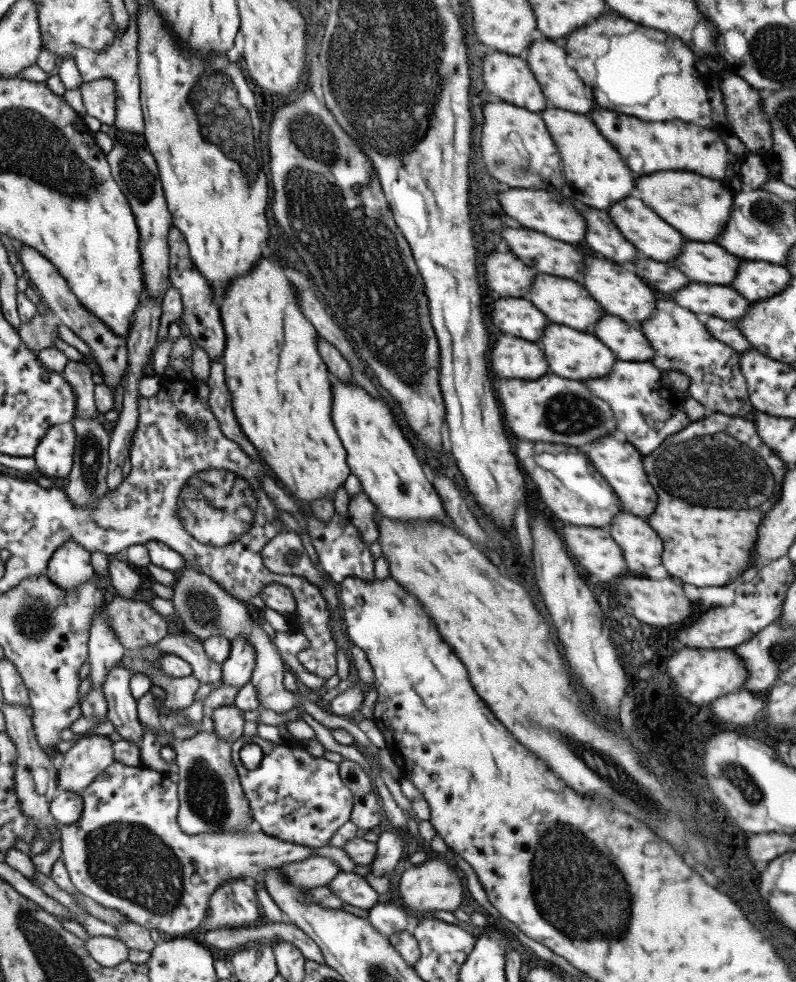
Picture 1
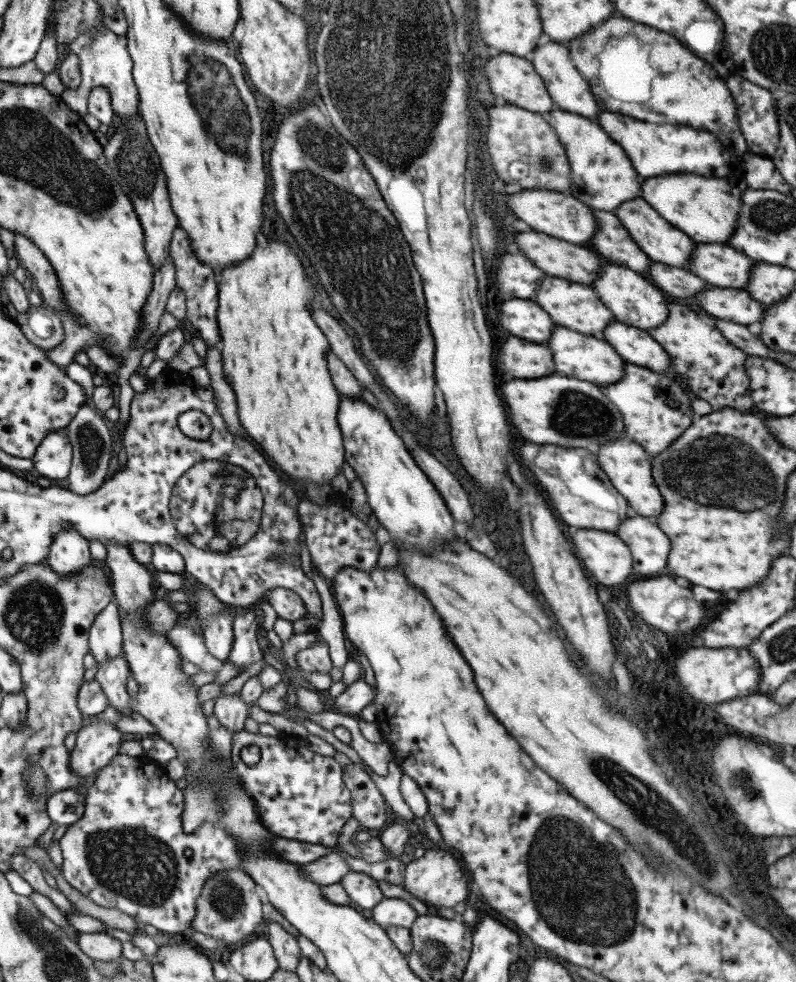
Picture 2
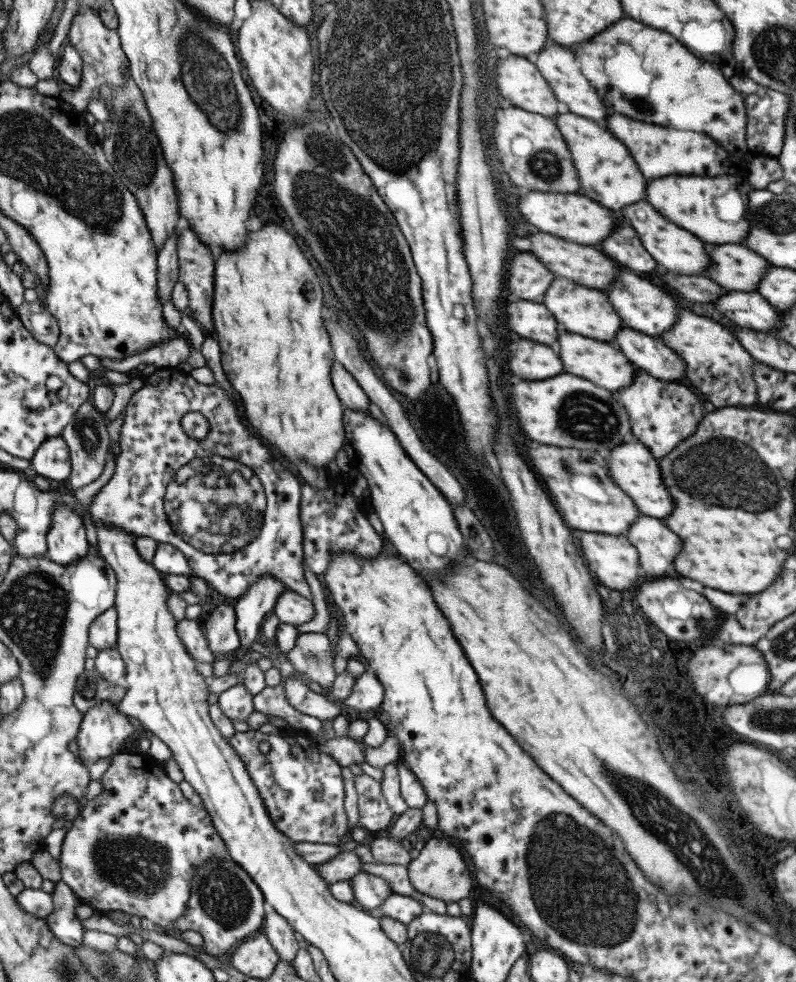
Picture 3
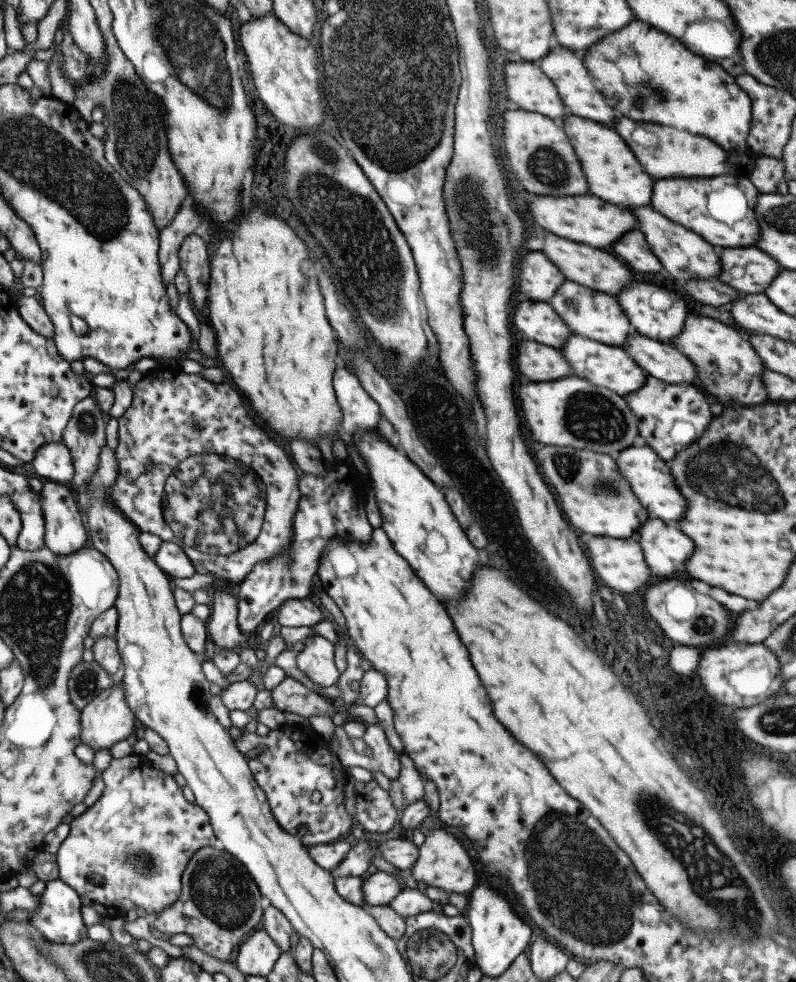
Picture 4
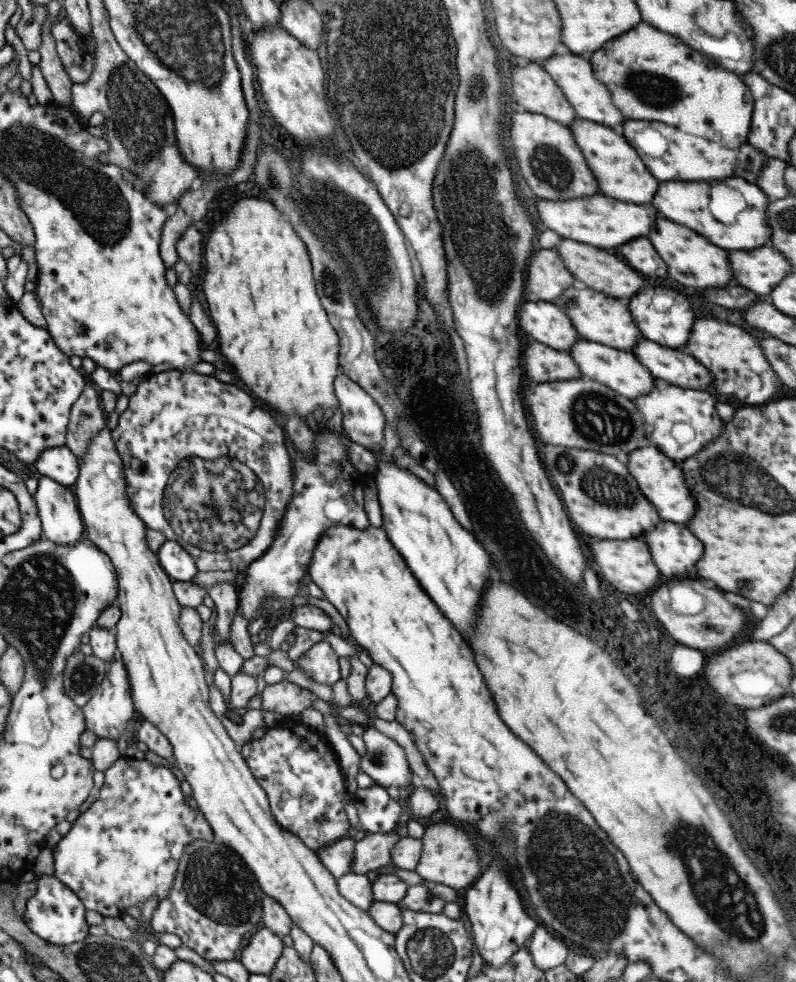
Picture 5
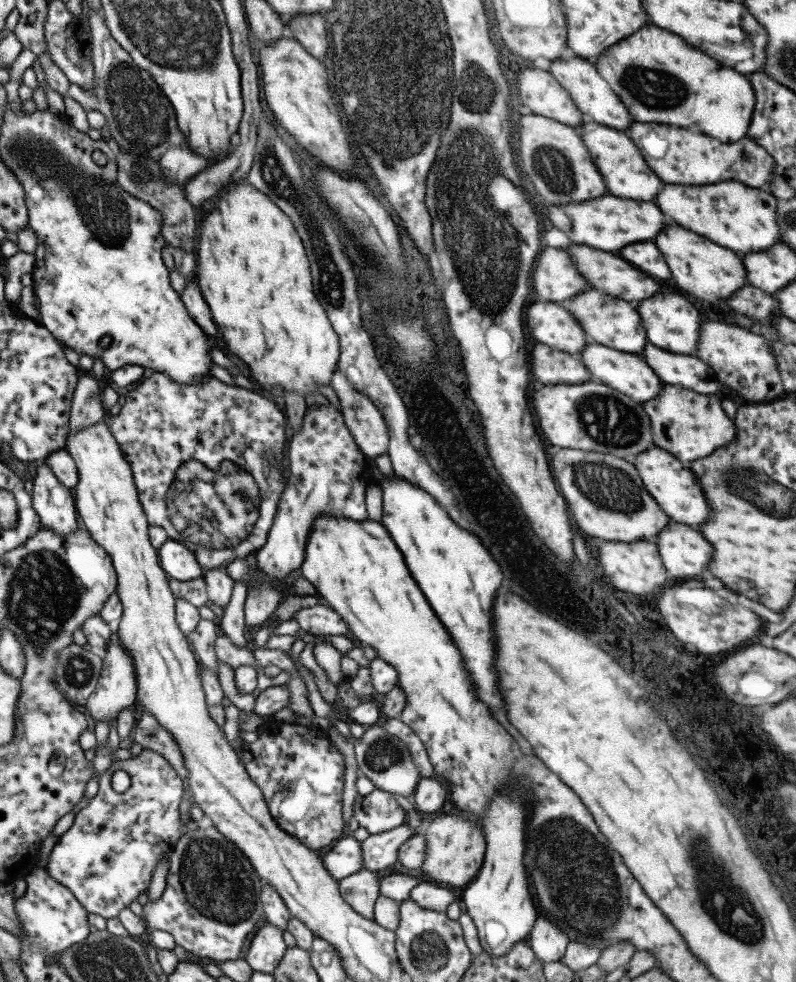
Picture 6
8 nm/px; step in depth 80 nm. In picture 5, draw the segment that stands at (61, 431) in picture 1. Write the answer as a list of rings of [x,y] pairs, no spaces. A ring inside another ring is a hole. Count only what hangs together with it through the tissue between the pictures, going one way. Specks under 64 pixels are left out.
[[[66,445],[45,449],[34,464],[39,474],[69,488],[78,477],[78,460]]]

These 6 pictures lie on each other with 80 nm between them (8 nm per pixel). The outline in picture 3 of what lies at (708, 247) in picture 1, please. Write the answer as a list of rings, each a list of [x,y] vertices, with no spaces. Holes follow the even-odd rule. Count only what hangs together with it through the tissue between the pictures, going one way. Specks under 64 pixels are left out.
[[[721,244],[709,248],[709,268],[702,275],[727,291],[755,291],[757,283],[765,278],[771,264],[743,244]]]

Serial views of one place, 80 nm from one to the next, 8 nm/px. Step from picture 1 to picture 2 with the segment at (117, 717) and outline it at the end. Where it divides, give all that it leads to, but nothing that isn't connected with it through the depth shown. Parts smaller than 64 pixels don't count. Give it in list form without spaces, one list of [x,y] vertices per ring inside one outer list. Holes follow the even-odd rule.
[[[119,655],[109,660],[96,663],[97,672],[94,680],[105,694],[108,706],[116,708],[122,716],[129,716],[130,696],[126,693],[125,684],[130,676],[127,661]]]

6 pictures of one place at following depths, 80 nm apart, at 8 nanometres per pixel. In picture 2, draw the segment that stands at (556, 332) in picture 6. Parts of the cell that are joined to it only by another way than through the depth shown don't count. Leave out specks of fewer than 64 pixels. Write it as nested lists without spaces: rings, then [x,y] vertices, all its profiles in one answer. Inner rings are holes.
[[[504,298],[505,302],[499,306],[499,324],[507,332],[537,344],[549,338],[553,322],[535,302],[530,299]]]

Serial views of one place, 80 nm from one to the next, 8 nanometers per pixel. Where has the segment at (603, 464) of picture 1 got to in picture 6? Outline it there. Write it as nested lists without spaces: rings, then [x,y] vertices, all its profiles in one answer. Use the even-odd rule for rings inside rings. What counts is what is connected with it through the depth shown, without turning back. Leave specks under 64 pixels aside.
[[[655,446],[636,454],[631,463],[637,469],[642,484],[645,484],[645,488],[647,488],[646,491],[653,496],[653,500],[667,514],[669,520],[681,522],[681,524],[705,522],[705,518],[709,514],[709,506],[705,504],[701,488],[697,486],[696,478],[694,474],[691,474],[686,464],[677,460],[666,450]]]

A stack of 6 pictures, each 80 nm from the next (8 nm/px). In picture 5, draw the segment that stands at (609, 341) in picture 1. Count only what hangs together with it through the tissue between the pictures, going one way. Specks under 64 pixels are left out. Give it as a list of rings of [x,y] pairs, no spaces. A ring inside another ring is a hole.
[[[641,336],[629,350],[655,379],[684,389],[705,391],[711,384],[709,371],[683,350],[661,346]]]

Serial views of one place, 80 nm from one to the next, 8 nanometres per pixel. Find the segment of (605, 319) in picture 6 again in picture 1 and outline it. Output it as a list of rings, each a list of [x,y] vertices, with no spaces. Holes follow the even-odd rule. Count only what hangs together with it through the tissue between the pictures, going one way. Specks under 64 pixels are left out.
[[[535,274],[525,296],[526,298],[529,296],[529,302],[533,302],[533,306],[537,306],[537,310],[541,310],[549,322],[557,322],[557,324],[563,324],[563,326],[569,326],[581,332],[591,333],[592,326],[605,313],[601,305],[589,296],[579,281],[555,278],[549,274]]]

